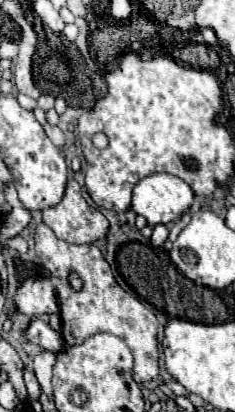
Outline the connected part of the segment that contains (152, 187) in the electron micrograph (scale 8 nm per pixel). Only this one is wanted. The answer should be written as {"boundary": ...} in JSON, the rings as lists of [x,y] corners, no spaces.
{"boundary":[[[154,173],[142,179],[132,193],[130,209],[142,215],[150,227],[158,223],[172,223],[190,209],[194,201],[192,189],[178,177],[166,173]]]}

